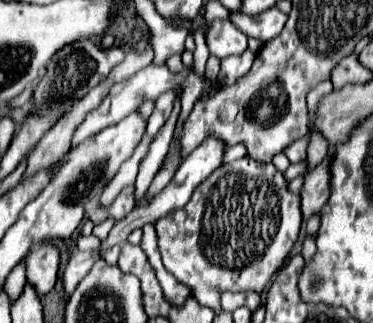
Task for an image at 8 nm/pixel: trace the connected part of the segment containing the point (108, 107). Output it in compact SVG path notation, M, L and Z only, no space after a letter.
M146 66L146 68L138 70L136 74L124 78L122 82L118 82L118 84L114 84L114 86L110 88L108 96L104 98L104 102L102 102L98 108L94 108L92 112L86 114L86 118L82 120L82 124L74 130L70 146L74 148L74 146L78 146L82 140L86 140L86 136L90 136L90 134L94 134L94 132L100 132L100 130L106 128L106 126L116 124L118 120L122 120L122 118L126 118L130 112L134 112L144 100L150 100L150 98L160 96L162 92L166 92L166 90L174 88L176 84L180 84L182 80L184 80L184 72L182 72L182 74L170 74L170 70L168 70L166 66L162 66L162 68Z

